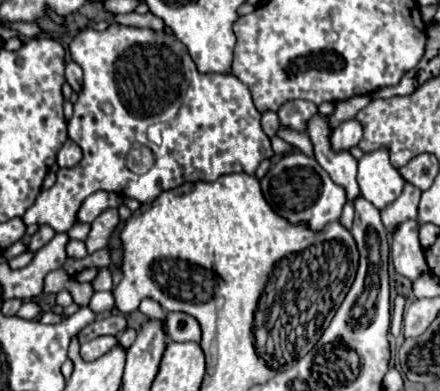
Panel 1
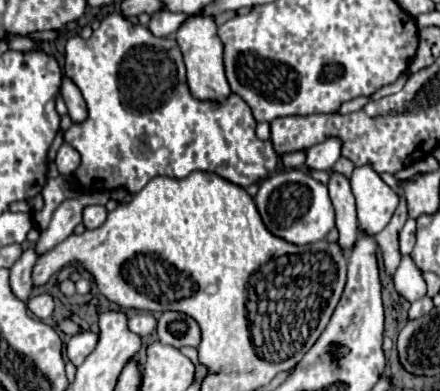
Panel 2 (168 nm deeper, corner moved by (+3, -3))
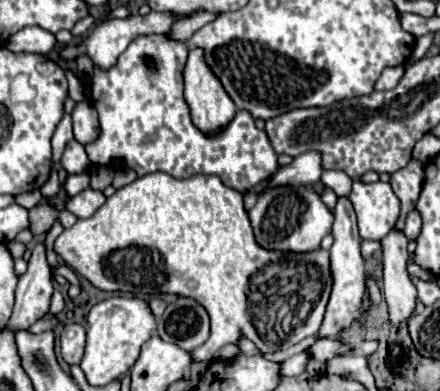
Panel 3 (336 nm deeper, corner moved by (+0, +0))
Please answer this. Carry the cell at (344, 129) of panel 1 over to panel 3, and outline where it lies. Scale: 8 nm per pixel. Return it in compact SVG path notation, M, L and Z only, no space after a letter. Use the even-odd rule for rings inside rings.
M303 152L289 166L279 168L279 172L275 172L275 176L271 178L269 186L283 186L283 184L313 186L319 182L321 172L323 162L319 152Z

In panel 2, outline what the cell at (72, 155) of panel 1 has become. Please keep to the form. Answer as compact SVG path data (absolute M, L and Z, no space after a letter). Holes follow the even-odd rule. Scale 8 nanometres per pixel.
M62 143L56 155L56 167L60 175L72 175L78 169L78 165L80 165L80 153L72 145Z

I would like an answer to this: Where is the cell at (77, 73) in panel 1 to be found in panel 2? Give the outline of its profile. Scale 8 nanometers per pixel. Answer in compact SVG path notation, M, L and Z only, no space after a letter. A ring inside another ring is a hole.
M68 77L62 79L62 97L68 107L68 115L72 123L82 123L88 117L88 109L86 109L84 97L80 95L80 89Z

